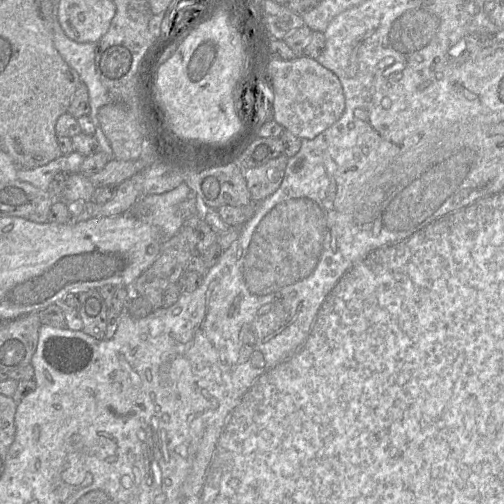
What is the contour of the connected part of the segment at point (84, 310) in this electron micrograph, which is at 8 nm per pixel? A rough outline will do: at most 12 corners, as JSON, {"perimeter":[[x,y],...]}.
{"perimeter":[[98,290],[79,294],[82,331],[102,340],[108,308]]}

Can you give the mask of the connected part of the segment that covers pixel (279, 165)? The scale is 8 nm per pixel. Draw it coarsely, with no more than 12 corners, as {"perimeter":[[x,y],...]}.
{"perimeter":[[285,154],[255,168],[241,168],[253,203],[281,185]]}

